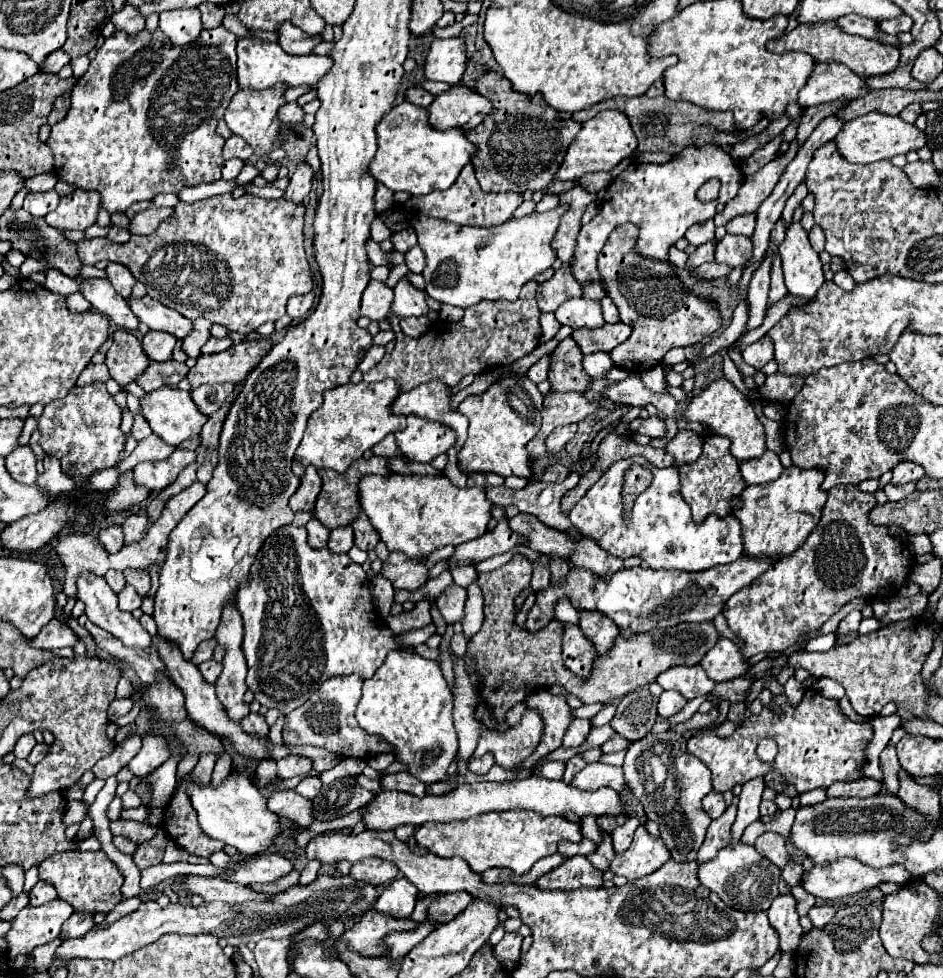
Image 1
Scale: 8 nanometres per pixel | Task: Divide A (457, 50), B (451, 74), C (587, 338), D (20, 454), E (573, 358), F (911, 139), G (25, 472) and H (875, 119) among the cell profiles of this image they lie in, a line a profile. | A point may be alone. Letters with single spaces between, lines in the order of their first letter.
A B
C
D G
E
F H

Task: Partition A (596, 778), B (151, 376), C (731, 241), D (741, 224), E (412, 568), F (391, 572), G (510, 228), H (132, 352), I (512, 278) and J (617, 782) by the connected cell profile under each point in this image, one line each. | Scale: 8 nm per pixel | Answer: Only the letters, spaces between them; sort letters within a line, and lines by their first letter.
A J
B
C
D
E F
G I
H

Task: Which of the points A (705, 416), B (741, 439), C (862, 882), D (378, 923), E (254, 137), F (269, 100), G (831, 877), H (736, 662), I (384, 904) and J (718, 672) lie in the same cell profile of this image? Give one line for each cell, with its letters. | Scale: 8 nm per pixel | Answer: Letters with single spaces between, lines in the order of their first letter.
A B
C G
D
E F
H J
I

